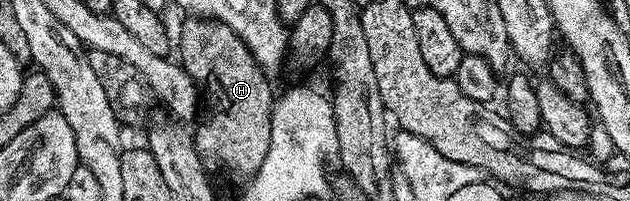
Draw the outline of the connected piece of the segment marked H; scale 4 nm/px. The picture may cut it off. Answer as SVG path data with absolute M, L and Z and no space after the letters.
M189 16L186 19L181 26L179 63L194 78L198 87L203 88L204 93L205 90L209 93L209 106L213 109L209 122L203 123L193 134L195 148L206 170L216 172L224 169L229 178L253 179L267 157L271 141L271 116L275 91L273 92L273 86L269 83L270 75L262 70L255 56L247 48L247 44L243 44L240 36L231 28L227 28L227 24L200 16Z

